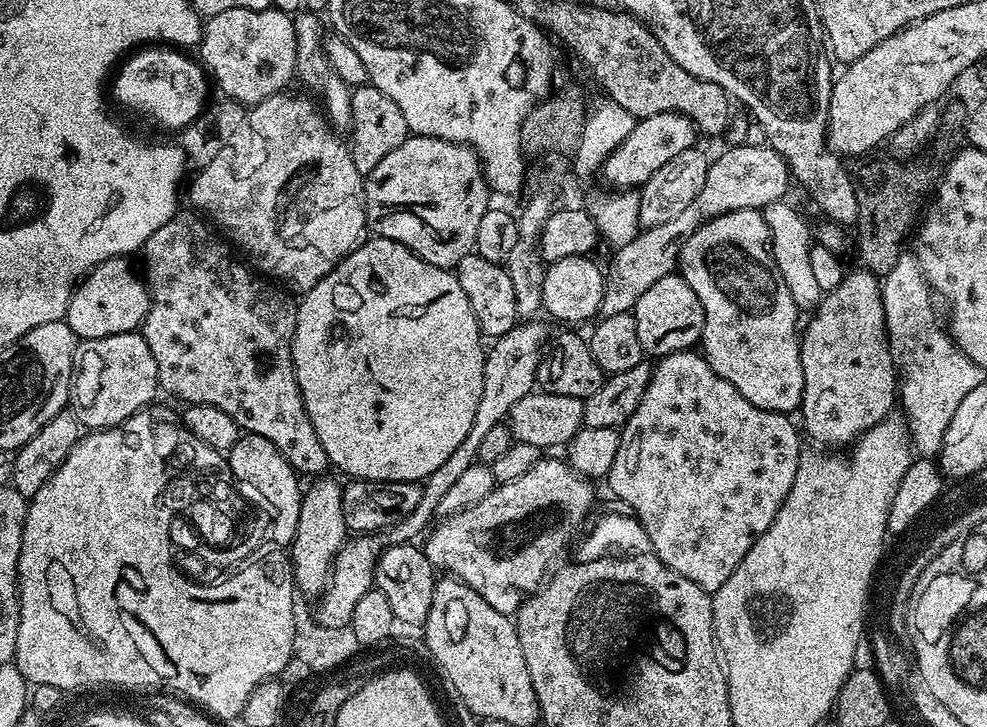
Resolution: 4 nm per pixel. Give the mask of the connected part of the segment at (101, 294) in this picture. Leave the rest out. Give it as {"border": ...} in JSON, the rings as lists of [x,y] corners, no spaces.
{"border":[[[115,256],[92,269],[79,284],[76,285],[72,297],[66,301],[66,319],[70,330],[80,340],[90,338],[110,338],[110,334],[126,334],[137,331],[143,325],[148,313],[148,285],[145,277],[132,269],[131,259]]]}

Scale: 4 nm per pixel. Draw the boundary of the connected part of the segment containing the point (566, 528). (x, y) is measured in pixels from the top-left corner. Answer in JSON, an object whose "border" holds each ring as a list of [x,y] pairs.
{"border":[[[541,458],[534,467],[526,470],[526,474],[522,474],[522,478],[514,478],[514,482],[509,484],[497,484],[490,494],[486,494],[486,498],[482,498],[482,502],[452,516],[444,516],[441,524],[437,523],[427,533],[428,541],[423,541],[426,558],[433,569],[455,576],[479,596],[486,598],[494,610],[511,617],[520,609],[526,597],[545,583],[553,567],[551,564],[563,554],[564,547],[573,543],[572,535],[579,530],[580,523],[592,508],[591,487],[593,485],[568,467],[563,459]]]}

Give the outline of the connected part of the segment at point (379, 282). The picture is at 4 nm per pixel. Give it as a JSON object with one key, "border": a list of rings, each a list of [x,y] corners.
{"border":[[[368,238],[338,267],[330,270],[330,274],[326,274],[322,282],[315,284],[309,292],[303,293],[301,300],[304,301],[296,308],[296,329],[292,335],[292,365],[302,394],[302,402],[306,406],[306,414],[310,414],[314,434],[318,434],[322,450],[326,450],[329,465],[333,469],[337,468],[335,469],[337,473],[345,472],[345,477],[353,480],[425,481],[466,438],[471,423],[474,422],[478,400],[482,395],[486,344],[482,339],[478,318],[474,318],[474,310],[470,310],[466,293],[462,290],[462,286],[458,286],[455,271],[434,266],[393,240]]]}

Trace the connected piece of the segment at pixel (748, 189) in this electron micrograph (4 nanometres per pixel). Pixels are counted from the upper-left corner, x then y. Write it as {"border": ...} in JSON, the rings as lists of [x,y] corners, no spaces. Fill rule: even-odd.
{"border":[[[740,144],[737,148],[728,148],[717,160],[708,165],[706,182],[702,182],[702,190],[698,190],[698,198],[677,214],[664,222],[662,226],[646,228],[636,233],[636,237],[615,249],[611,254],[612,261],[604,272],[604,297],[600,303],[600,316],[631,312],[636,307],[638,298],[654,286],[662,278],[673,275],[677,271],[680,250],[684,241],[698,230],[704,221],[713,216],[721,216],[727,212],[737,212],[747,208],[762,210],[767,204],[773,204],[787,197],[790,173],[788,161],[783,160],[770,146],[760,144]]]}

